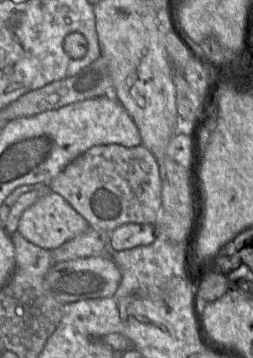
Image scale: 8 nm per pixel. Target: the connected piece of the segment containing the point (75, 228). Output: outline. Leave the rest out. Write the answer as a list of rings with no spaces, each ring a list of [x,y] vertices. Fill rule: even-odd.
[[[51,192],[38,199],[23,211],[18,222],[17,231],[29,242],[52,250],[64,242],[87,231],[90,225],[60,194]]]

